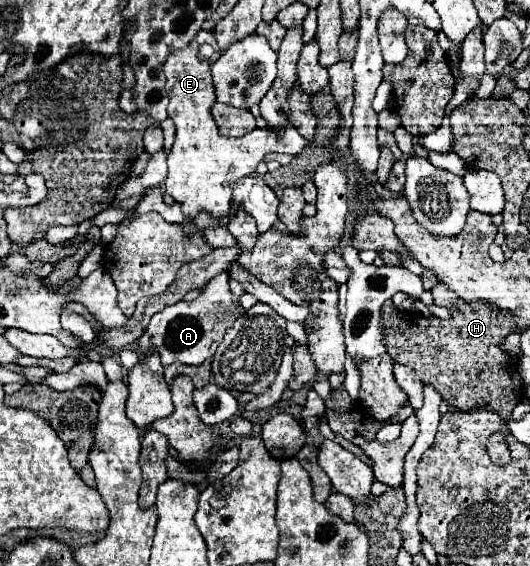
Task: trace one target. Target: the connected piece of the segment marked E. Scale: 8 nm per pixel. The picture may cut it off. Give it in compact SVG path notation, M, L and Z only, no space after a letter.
M200 30L186 48L172 52L164 64L164 74L168 78L166 90L170 98L168 116L176 124L176 140L168 154L168 176L164 180L164 188L166 194L182 204L186 216L196 216L198 210L208 210L212 216L226 220L226 214L230 212L230 188L234 180L254 174L258 162L262 162L268 152L302 152L306 140L290 124L284 136L270 132L270 128L256 128L250 132L250 136L242 138L220 136L210 112L212 104L216 102L210 68L220 58L220 54L222 50L216 44L214 34L210 30Z

